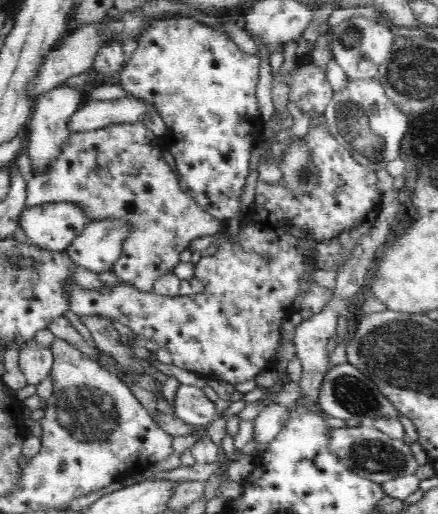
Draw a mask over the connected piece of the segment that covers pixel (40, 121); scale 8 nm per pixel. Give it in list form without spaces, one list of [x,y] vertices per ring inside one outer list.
[[[59,85],[48,92],[42,93],[35,100],[33,112],[29,118],[29,127],[26,128],[28,134],[28,144],[25,151],[28,152],[32,160],[33,174],[47,171],[51,164],[61,155],[62,147],[70,140],[70,121],[73,114],[76,114],[78,106],[83,104],[83,95],[80,89]]]

